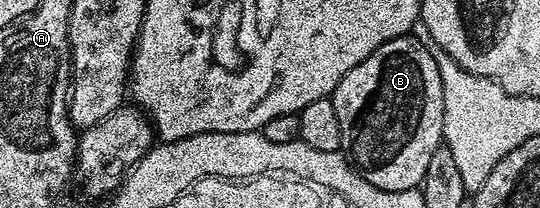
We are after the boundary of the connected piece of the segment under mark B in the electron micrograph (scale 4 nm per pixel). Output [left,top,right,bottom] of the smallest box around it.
[329,34,443,191]

